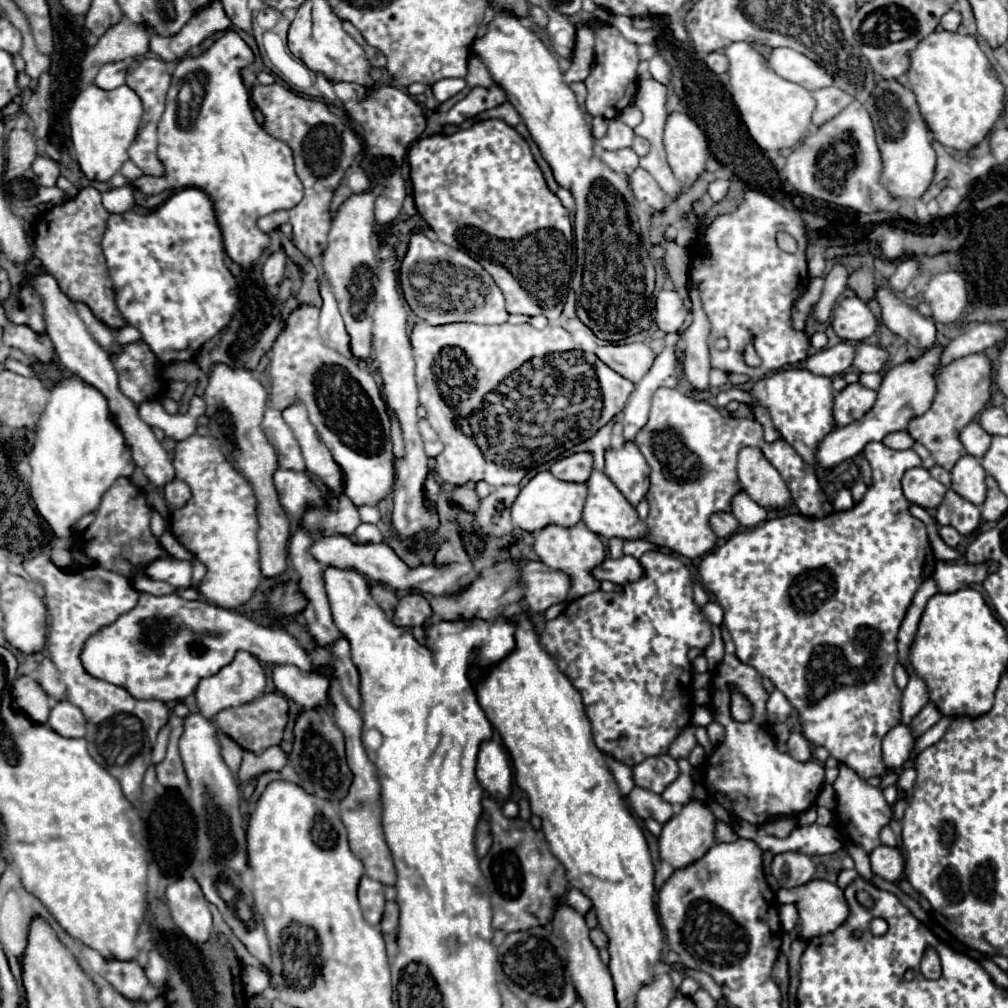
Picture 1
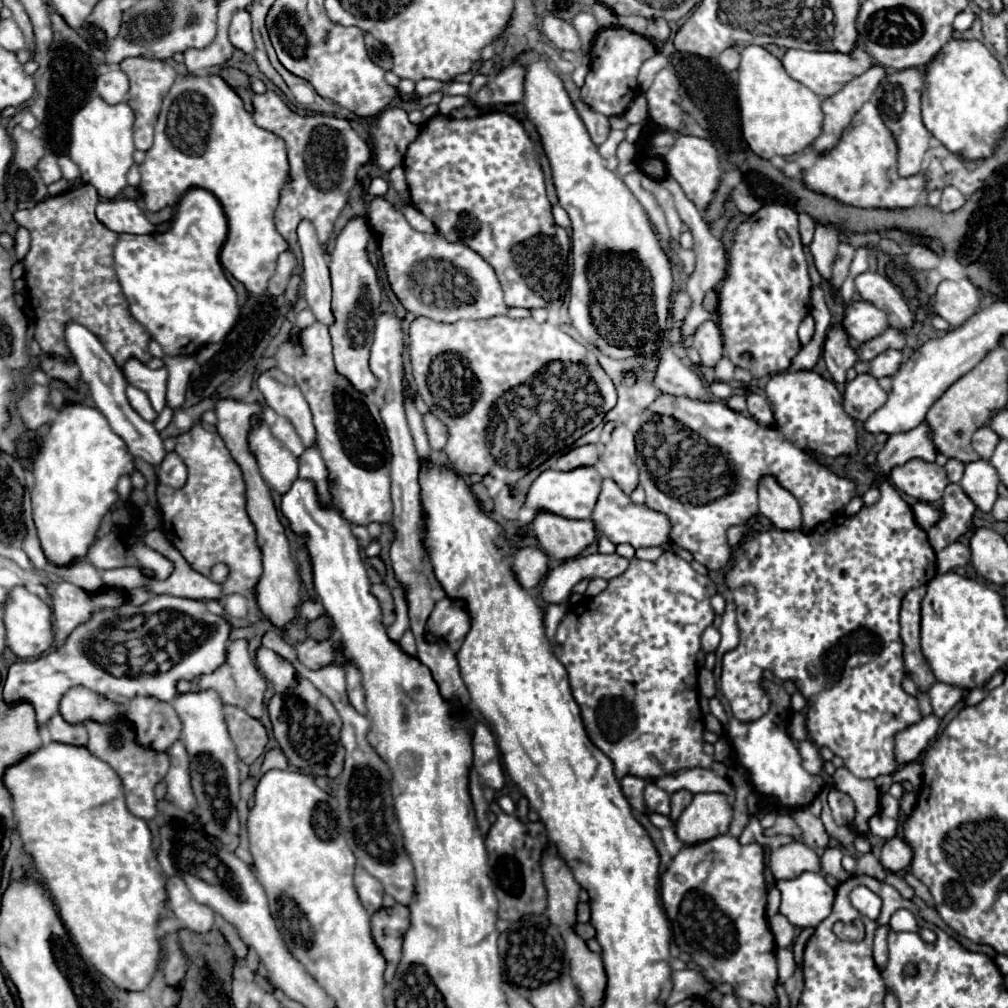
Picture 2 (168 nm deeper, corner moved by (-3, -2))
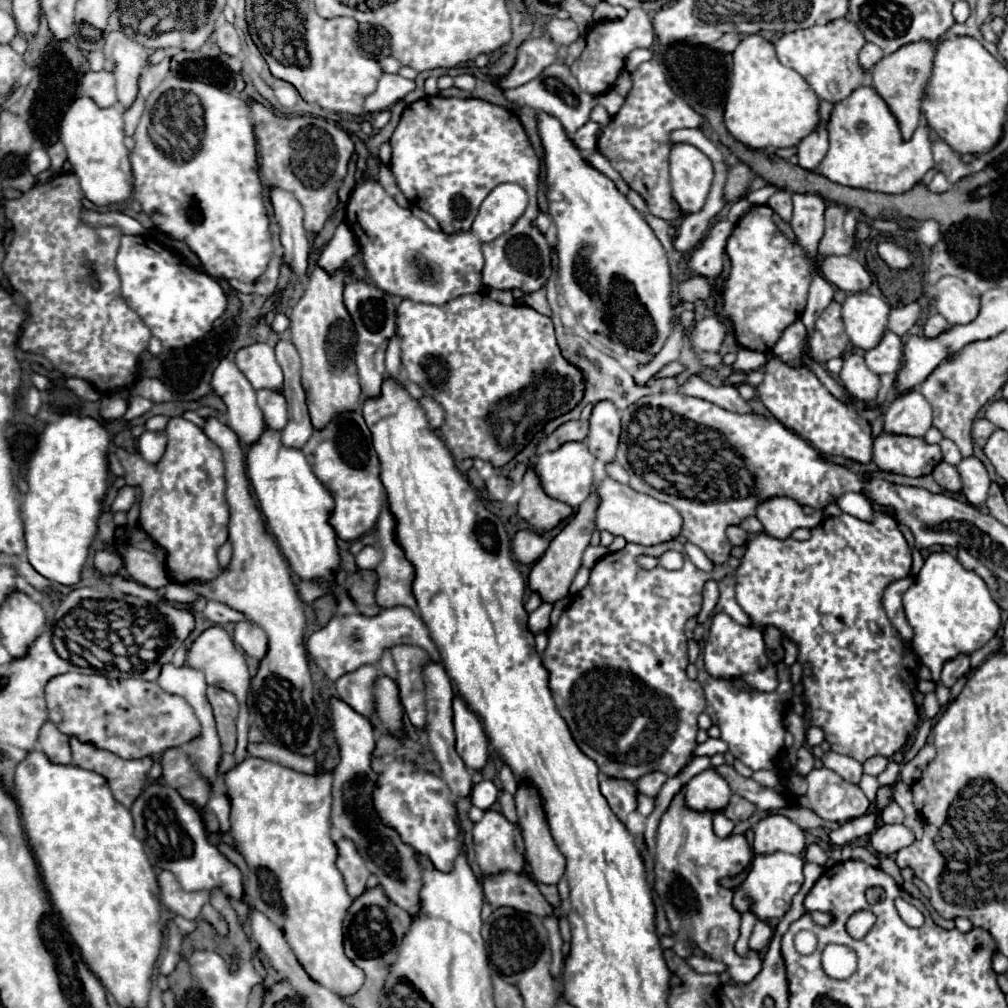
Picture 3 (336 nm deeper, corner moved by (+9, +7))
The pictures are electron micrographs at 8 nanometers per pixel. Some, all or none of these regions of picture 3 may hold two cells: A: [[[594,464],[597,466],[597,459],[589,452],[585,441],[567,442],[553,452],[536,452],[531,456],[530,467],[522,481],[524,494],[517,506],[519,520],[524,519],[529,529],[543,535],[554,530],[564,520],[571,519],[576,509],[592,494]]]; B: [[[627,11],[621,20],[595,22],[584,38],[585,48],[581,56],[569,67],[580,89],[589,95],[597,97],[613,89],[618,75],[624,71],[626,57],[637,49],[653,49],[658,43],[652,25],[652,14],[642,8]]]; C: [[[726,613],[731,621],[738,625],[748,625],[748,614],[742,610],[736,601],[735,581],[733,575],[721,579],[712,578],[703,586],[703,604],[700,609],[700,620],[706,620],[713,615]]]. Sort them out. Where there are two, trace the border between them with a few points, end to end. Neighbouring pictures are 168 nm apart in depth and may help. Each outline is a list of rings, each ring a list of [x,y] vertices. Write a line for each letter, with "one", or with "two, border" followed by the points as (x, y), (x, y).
A: two, border (530, 465), (539, 480), (541, 488), (548, 495), (567, 503), (575, 510)
B: one
C: two, border (717, 580), (718, 599), (711, 610), (712, 615)

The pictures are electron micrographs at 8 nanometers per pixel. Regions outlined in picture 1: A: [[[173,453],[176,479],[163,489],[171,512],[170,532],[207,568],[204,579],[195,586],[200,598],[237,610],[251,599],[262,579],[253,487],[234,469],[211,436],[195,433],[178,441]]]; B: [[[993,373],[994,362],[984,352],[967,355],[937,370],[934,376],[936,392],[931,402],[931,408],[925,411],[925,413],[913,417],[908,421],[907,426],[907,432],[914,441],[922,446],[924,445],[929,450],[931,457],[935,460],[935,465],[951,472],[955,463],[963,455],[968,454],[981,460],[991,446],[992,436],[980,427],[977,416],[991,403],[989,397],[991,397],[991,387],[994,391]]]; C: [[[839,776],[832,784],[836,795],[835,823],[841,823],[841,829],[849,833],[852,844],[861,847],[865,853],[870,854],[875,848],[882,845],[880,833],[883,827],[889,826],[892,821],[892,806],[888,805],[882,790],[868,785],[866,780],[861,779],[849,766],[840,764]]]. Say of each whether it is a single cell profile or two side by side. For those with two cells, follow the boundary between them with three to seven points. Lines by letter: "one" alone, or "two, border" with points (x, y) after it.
A: two, border (176, 479), (179, 478), (188, 487), (190, 497), (181, 508), (170, 510)
B: two, border (976, 419), (974, 418), (959, 433), (960, 443), (966, 453)
C: one

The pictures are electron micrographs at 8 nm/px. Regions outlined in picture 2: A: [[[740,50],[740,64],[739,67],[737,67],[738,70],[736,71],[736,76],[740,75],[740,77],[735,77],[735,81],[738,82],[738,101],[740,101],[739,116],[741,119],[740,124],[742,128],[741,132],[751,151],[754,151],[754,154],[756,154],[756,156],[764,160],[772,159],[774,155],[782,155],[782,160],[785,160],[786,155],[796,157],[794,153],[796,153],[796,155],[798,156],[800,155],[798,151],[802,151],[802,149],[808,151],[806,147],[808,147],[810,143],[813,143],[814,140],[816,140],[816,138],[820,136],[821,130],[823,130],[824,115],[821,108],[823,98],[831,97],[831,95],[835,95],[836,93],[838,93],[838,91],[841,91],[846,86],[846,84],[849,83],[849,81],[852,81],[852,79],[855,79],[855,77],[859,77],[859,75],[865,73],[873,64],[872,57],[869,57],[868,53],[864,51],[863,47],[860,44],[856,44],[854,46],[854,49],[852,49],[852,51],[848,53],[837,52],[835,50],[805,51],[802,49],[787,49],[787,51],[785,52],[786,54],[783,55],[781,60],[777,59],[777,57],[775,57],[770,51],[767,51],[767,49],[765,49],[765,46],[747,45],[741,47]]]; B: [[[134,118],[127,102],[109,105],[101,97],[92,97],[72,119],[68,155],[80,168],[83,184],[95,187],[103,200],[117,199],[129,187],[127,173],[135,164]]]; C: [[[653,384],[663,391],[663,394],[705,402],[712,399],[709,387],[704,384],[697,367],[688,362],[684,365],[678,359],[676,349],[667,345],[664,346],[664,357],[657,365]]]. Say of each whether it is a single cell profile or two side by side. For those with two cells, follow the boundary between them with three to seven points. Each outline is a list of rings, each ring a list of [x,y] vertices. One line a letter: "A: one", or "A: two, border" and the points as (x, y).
A: two, border (781, 60), (781, 65), (793, 78), (805, 84), (822, 98)
B: one
C: one

